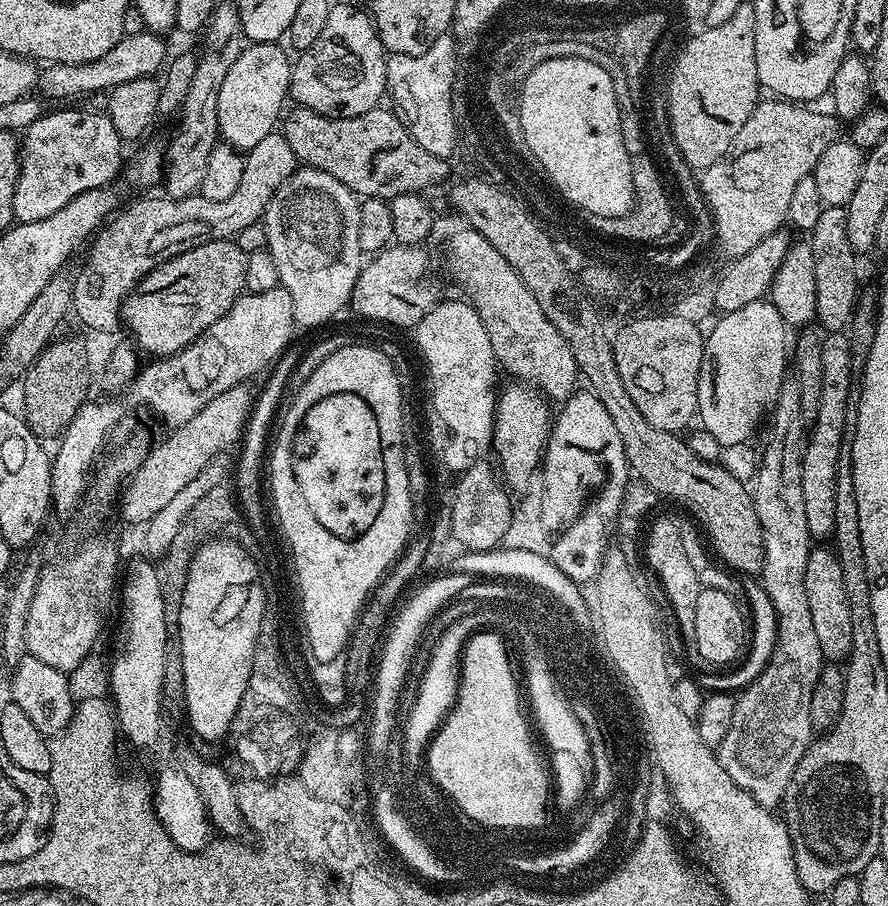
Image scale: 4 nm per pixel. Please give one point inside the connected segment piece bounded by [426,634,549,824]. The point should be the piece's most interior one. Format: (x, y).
(486, 759)

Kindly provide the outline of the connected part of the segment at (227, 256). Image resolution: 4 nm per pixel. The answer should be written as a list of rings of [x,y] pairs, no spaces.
[[[231,239],[210,241],[204,245],[194,246],[193,249],[186,250],[185,253],[178,254],[177,257],[170,258],[169,261],[162,262],[156,269],[150,270],[148,274],[141,281],[138,282],[137,286],[129,295],[125,298],[122,311],[122,324],[126,329],[129,328],[134,335],[140,339],[139,347],[149,352],[152,358],[163,358],[166,356],[172,356],[176,352],[180,352],[186,346],[190,346],[194,341],[204,333],[207,328],[214,326],[214,322],[218,322],[218,318],[222,318],[230,310],[230,306],[234,306],[234,302],[239,296],[243,295],[245,291],[245,280],[246,280],[246,262],[248,261],[247,253],[235,244]]]

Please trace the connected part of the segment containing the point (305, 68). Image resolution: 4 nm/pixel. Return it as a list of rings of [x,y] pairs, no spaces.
[[[333,3],[329,16],[326,17],[326,27],[322,29],[318,42],[310,46],[305,52],[295,57],[292,70],[291,99],[299,107],[309,108],[320,115],[326,115],[334,119],[354,118],[356,115],[377,107],[380,99],[385,99],[388,87],[388,62],[386,49],[380,40],[380,34],[376,31],[376,24],[371,15],[352,4]]]

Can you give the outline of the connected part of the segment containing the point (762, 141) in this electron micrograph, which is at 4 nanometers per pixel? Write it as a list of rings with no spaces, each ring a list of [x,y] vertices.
[[[761,99],[750,118],[746,118],[728,154],[717,164],[711,164],[709,168],[703,169],[698,180],[705,202],[711,208],[715,235],[720,235],[724,239],[724,248],[732,258],[746,254],[746,250],[754,250],[754,246],[758,246],[762,238],[785,227],[790,210],[790,198],[794,198],[794,186],[798,186],[798,182],[802,182],[804,176],[812,175],[822,150],[841,139],[843,133],[843,121],[833,113],[815,112],[812,109],[815,107],[805,106],[794,100],[767,99]]]

